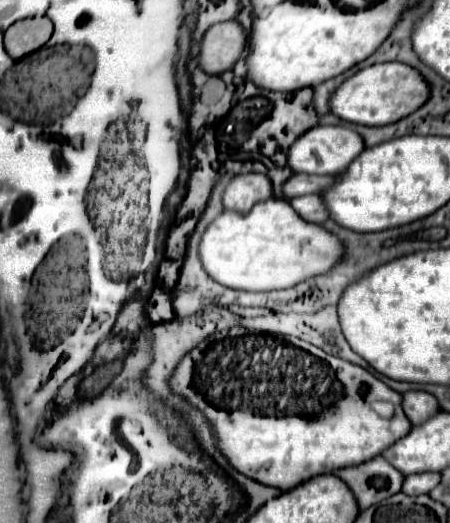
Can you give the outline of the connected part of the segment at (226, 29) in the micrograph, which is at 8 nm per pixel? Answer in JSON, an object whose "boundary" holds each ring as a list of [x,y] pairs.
{"boundary":[[[237,21],[211,25],[199,45],[199,67],[209,75],[221,75],[235,65],[245,43],[247,35]]]}

